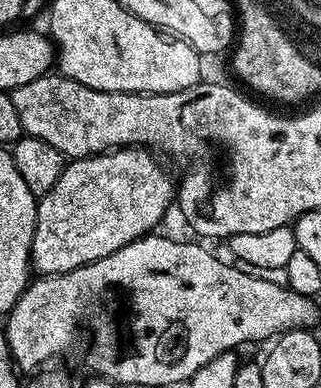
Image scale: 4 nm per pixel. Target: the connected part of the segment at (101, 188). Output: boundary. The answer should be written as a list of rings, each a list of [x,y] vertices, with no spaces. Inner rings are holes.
[[[141,147],[114,149],[92,157],[73,159],[62,168],[59,179],[37,203],[37,226],[29,252],[38,274],[69,273],[119,251],[138,237],[152,234],[175,201],[175,181],[157,166],[158,158]]]

